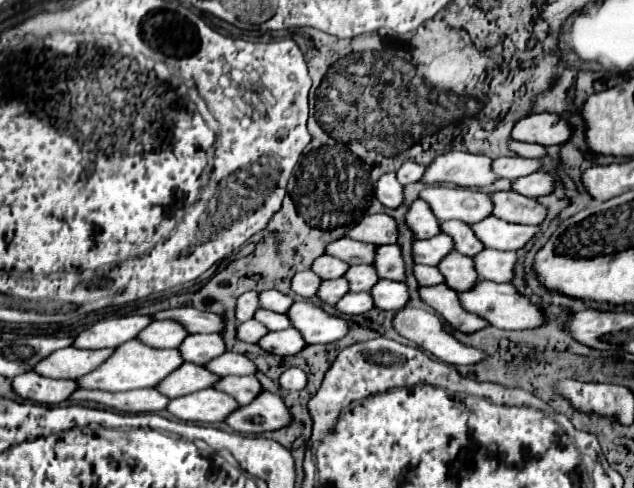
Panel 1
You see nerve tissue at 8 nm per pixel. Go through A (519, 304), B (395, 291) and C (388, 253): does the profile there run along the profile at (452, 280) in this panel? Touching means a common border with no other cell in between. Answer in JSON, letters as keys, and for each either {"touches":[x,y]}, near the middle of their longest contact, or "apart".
{"A":{"touches":[471,287]},"B":"apart","C":"apart"}

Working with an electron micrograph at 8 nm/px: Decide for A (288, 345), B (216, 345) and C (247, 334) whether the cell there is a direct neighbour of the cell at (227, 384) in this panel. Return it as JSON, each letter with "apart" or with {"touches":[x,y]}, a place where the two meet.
{"A":"apart","B":"apart","C":"apart"}

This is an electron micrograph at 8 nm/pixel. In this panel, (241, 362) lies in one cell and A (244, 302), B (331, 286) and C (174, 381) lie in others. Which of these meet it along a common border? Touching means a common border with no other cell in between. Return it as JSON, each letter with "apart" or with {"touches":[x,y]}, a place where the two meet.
{"A":"apart","B":"apart","C":{"touches":[212,371]}}

